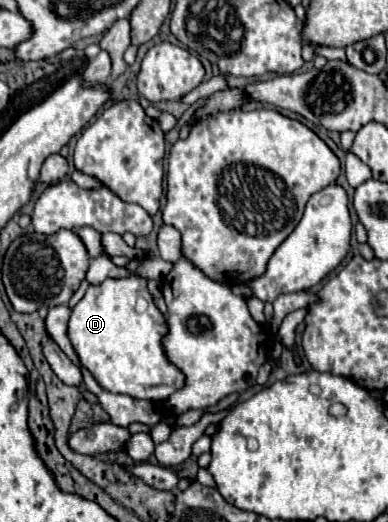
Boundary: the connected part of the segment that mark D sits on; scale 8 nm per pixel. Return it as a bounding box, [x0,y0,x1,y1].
[68,274,184,402]

